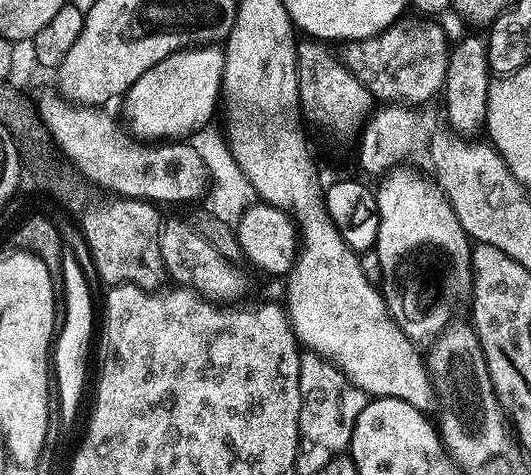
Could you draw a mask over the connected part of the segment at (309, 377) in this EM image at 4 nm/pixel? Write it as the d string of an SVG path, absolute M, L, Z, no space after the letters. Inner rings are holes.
M304 362L300 366L301 408L297 421L298 454L332 452L334 455L339 455L349 447L351 432L359 418L362 405L357 402L356 394L352 394L354 386L341 370L332 364L315 363Z

